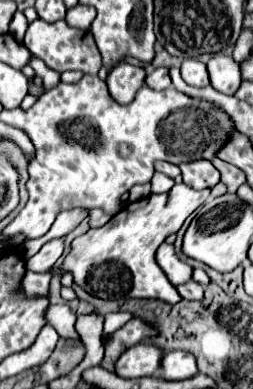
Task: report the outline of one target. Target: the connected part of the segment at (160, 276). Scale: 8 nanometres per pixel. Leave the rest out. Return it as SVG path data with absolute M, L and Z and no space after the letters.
M176 182L168 194L152 194L128 204L128 208L114 214L106 226L90 228L86 234L74 238L72 248L60 266L62 272L70 272L78 286L104 300L158 298L176 304L180 294L156 264L154 254L156 248L170 234L178 232L184 220L206 202L208 194L210 190L194 190L184 182Z

